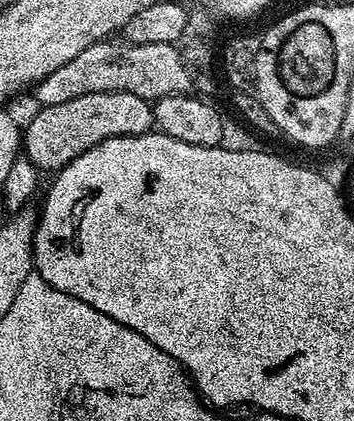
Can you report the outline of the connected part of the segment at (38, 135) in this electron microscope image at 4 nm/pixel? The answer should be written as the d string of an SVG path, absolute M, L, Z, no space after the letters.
M93 92L72 102L48 104L24 128L24 154L43 173L57 174L80 154L92 150L100 142L117 136L139 136L155 127L151 101L127 92Z

